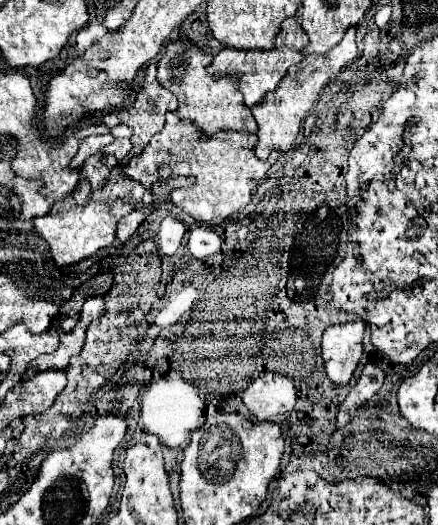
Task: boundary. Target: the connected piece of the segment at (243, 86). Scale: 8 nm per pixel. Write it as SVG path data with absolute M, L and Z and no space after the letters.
M292 16L292 18L284 20L284 26L280 26L280 34L276 36L276 46L272 50L228 50L228 48L222 48L214 56L212 64L208 66L208 72L210 74L228 74L228 72L238 74L238 86L244 96L244 102L248 108L254 108L256 104L262 102L266 92L272 92L278 86L278 82L286 74L286 70L304 58L302 50L306 46L308 46L308 36L300 26L298 16Z

